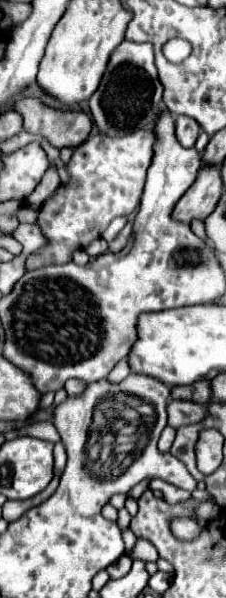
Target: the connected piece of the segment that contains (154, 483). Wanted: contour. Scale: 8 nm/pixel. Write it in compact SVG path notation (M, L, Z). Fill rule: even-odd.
M151 480L149 488L159 488L163 492L163 500L169 504L179 504L179 502L191 500L191 492L181 490L177 486L171 486L169 482L163 482L163 480Z

